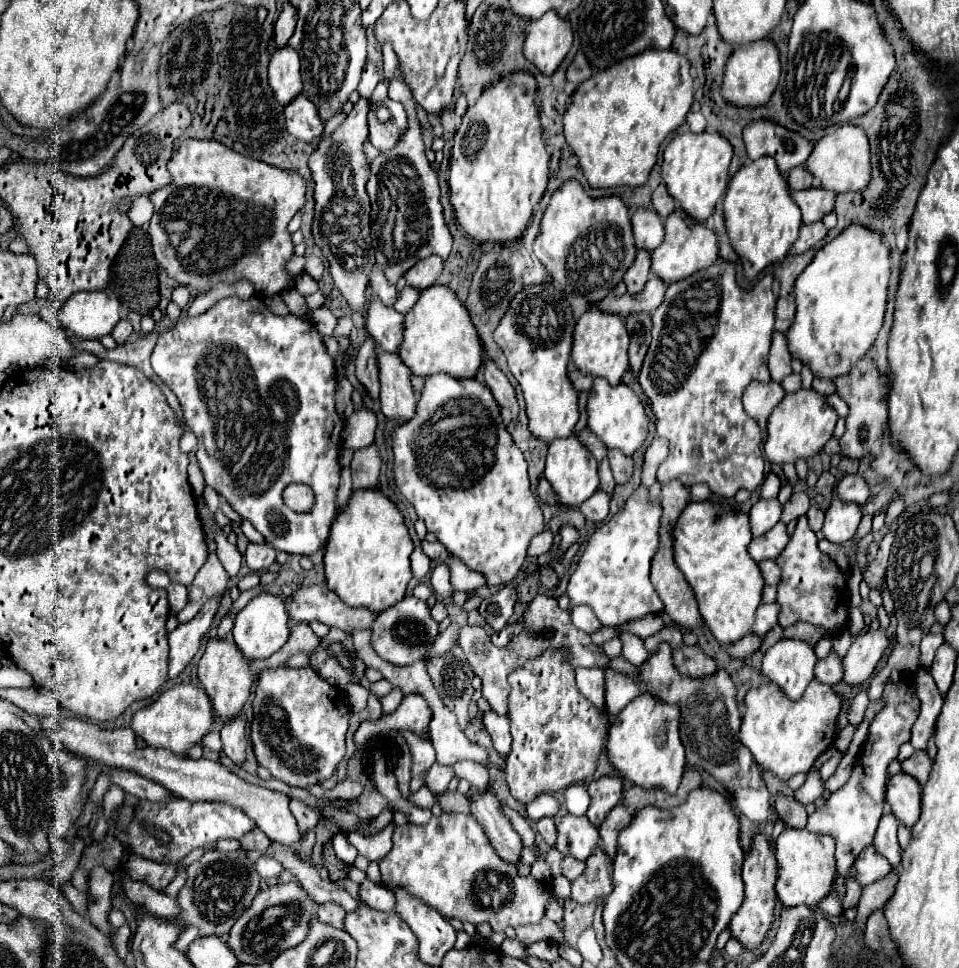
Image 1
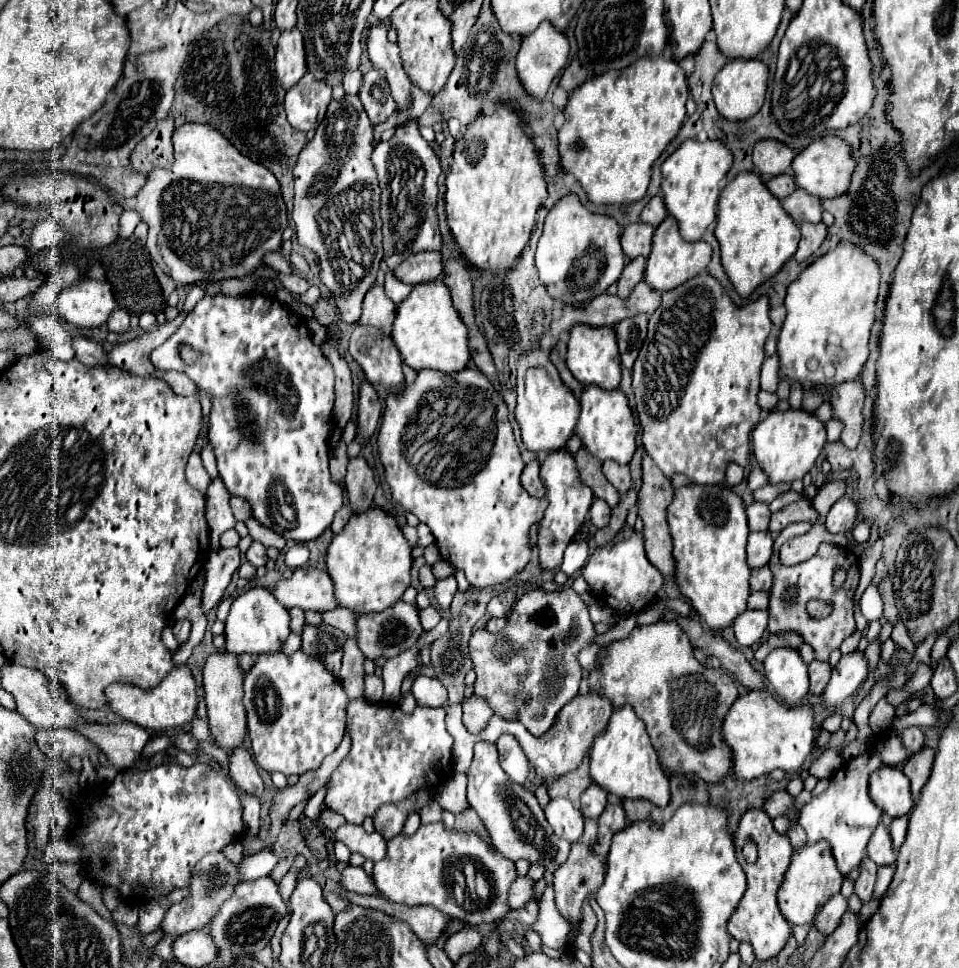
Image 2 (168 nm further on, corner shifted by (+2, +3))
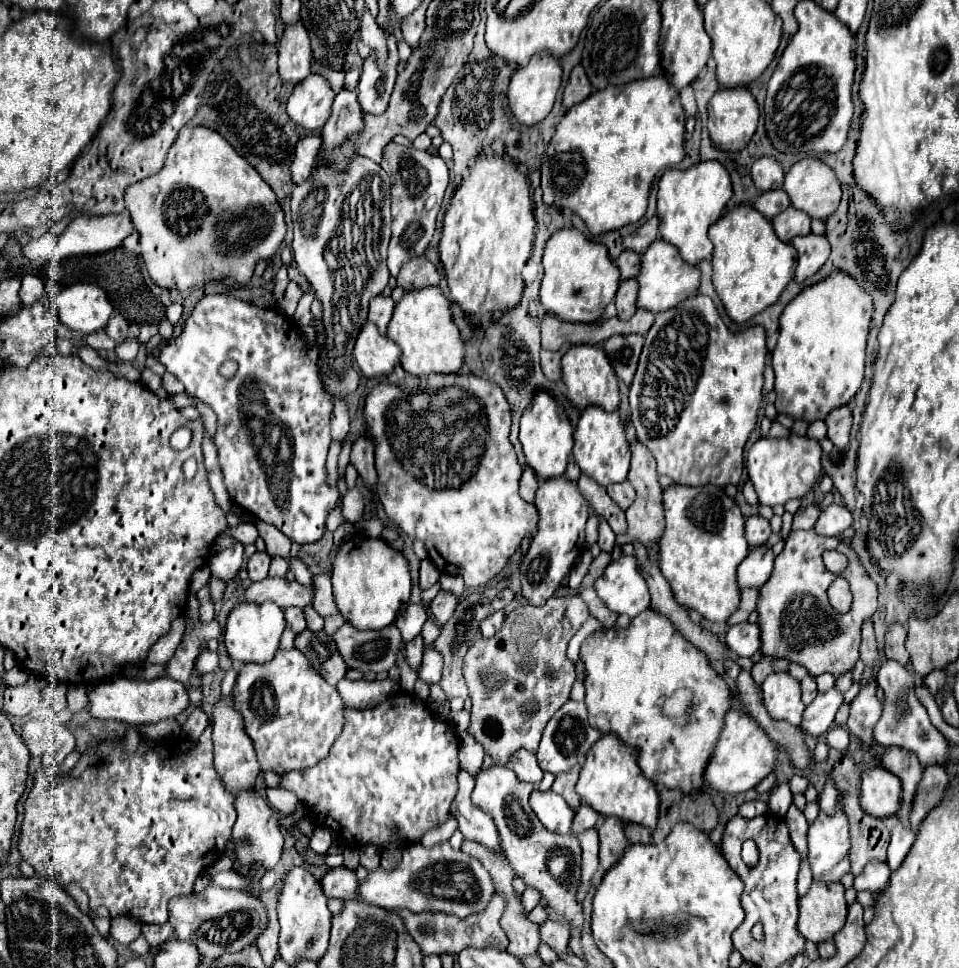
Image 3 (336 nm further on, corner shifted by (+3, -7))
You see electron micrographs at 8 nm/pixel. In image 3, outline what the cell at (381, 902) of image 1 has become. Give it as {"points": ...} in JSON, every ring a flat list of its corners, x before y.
{"points":[[344,865,330,867,324,873,324,877,320,879,320,885,322,885,326,897,336,897,336,899,344,899,344,901,358,897,356,873]]}

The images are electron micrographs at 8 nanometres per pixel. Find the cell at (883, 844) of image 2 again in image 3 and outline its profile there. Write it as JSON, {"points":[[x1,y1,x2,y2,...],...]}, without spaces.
{"points":[[870,861,860,875,854,879,856,891,870,891,870,893,882,893,888,887,890,869,882,861]]}

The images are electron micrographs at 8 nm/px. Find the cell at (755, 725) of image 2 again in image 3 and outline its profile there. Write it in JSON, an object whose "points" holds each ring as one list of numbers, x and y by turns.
{"points":[[730,709,726,711,720,739,704,769,704,781,714,791,722,791,730,795,744,793,756,787,768,773,772,773,776,755,778,755,776,743,766,735,766,731,748,713,742,715,742,711]]}

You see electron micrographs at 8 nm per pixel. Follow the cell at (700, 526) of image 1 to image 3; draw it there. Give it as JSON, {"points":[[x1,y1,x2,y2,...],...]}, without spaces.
{"points":[[672,483,662,491,666,529,658,539,660,569,668,579,676,601,682,607,698,611,708,621,726,623,738,609,740,589,736,585,736,567,748,555,744,539,744,517,722,487,688,487]]}

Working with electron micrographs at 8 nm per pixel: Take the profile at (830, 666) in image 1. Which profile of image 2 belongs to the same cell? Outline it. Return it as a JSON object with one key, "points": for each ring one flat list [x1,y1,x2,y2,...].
{"points":[[813,661,809,665,809,679,811,679,811,693,819,695,823,693,823,689,827,687,829,679,831,679,831,665,829,663,821,663,821,661]]}

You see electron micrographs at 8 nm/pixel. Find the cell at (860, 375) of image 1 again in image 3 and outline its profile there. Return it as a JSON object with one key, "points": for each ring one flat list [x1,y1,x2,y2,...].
{"points":[[850,407,834,409,826,417,826,425,828,425,828,439,834,443,834,447,846,449,848,447,850,427,852,427,852,411,850,411]]}

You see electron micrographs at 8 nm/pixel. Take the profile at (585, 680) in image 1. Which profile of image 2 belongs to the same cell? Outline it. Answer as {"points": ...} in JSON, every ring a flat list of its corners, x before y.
{"points":[[589,691,585,695,577,695,573,697,561,711,559,711,559,717,563,717,563,721,559,721,559,729,555,729,555,733,551,733,551,729,547,731,547,735,541,735,541,737,533,737,527,729,523,729,521,723,515,723,515,721,505,721,501,717,491,717,489,725,485,727,485,731,479,735,481,741,489,741,489,743,495,743,499,735,503,733,511,733,519,745,523,747,525,755,527,755,527,761,531,763,535,775,545,783,549,785,551,781,575,771,579,767,579,763,583,761,585,753,591,749,593,745,593,739,597,737,597,733,601,733,609,719,611,719,611,713,613,713,613,705,611,701,601,695,599,691]]}

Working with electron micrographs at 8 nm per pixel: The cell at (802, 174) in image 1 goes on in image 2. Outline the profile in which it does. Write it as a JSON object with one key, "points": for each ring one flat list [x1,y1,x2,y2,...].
{"points":[[781,173,781,175,775,175,775,177,769,177,765,181,765,185,769,187,769,191,779,197,779,199,785,199,787,195,791,195,795,189,797,189,797,183,795,183,795,177,793,173]]}

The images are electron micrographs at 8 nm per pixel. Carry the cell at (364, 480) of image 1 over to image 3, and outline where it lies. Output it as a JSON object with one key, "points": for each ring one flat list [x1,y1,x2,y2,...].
{"points":[[354,487,342,499,342,515,346,521,356,525,362,521,362,513,364,513,364,499,362,499,360,491]]}

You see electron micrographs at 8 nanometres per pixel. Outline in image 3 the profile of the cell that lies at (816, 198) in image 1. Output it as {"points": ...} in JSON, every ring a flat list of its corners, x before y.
{"points":[[788,207,782,215,776,215,772,219,772,227,778,239,790,243,794,237,810,233,810,217,794,207]]}

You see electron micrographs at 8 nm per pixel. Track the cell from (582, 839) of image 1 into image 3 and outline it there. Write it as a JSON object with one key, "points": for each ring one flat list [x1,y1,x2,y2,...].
{"points":[[538,789,532,791,530,805,532,805,534,813,538,815,538,819,542,821,542,825,548,831,554,831,554,833,568,833,570,831,574,811,552,789,548,789,548,791,538,791]]}

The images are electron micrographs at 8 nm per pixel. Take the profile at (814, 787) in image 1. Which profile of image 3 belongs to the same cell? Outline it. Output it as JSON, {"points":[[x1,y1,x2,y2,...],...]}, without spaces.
{"points":[[778,783,772,791,770,791,770,801,768,801,768,807,774,815,778,817,784,817,788,807,792,805,792,791,788,787,788,783]]}

